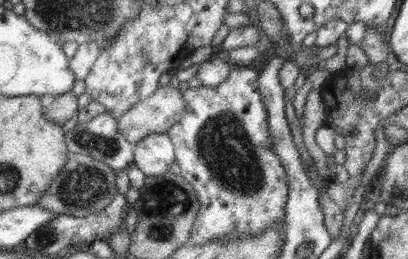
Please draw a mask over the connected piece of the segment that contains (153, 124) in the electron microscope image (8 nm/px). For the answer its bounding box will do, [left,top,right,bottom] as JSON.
[118,83,184,144]

